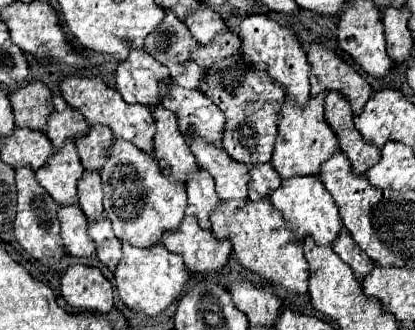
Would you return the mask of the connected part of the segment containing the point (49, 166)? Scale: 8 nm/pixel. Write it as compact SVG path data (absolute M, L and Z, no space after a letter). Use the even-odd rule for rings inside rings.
M68 139L60 149L54 149L52 157L34 171L36 181L52 195L52 199L60 205L78 203L76 181L80 179L84 167L80 165L80 157L76 153L74 141Z

